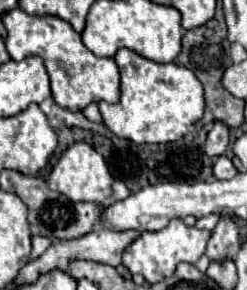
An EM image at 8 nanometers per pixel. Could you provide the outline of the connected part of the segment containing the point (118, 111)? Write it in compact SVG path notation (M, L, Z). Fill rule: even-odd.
M120 48L116 52L114 60L120 68L120 100L114 104L98 102L98 108L102 112L104 124L118 138L126 138L126 140L132 140L136 144L174 142L174 140L180 140L196 120L202 118L202 114L204 114L204 88L202 88L202 82L186 66L176 64L176 62L158 64L158 62L142 58L140 54L136 54L128 48Z

